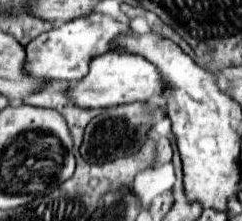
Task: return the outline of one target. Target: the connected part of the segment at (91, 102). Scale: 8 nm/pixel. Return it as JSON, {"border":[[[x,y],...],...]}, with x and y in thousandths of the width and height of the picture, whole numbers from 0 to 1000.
{"border":[[[442,235],[376,271],[360,353],[293,389],[285,434],[343,489],[459,489],[566,452],[616,452],[624,434],[674,434],[682,398],[665,326],[607,262],[533,235]]]}

